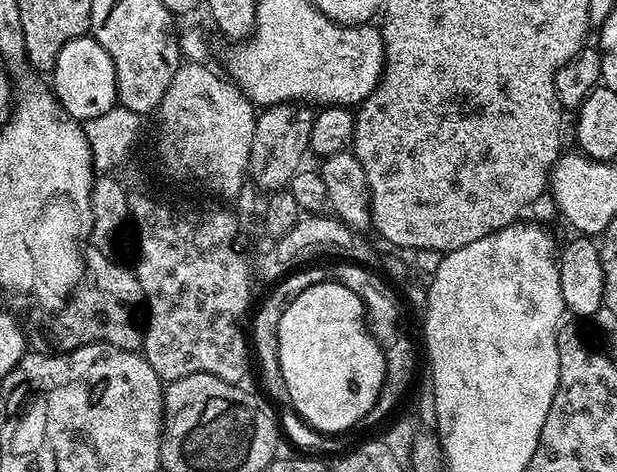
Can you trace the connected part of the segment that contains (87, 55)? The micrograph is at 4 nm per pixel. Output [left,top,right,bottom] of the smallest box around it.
[50,36,117,124]

